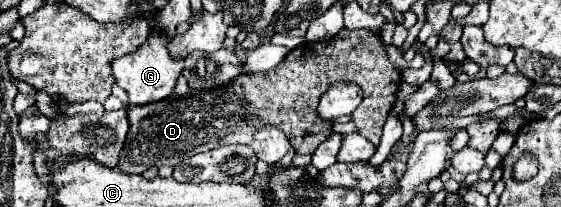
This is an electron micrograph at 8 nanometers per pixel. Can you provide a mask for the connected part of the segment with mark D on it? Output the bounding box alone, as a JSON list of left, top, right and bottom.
[117,28,401,174]

